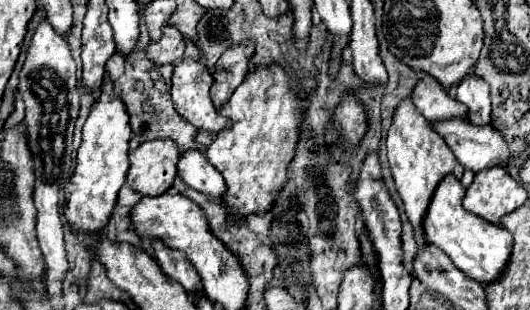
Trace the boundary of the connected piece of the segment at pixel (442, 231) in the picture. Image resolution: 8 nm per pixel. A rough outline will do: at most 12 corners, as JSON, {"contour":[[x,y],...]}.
{"contour":[[456,177],[438,185],[428,243],[482,285],[506,271],[514,237],[462,207]]}

